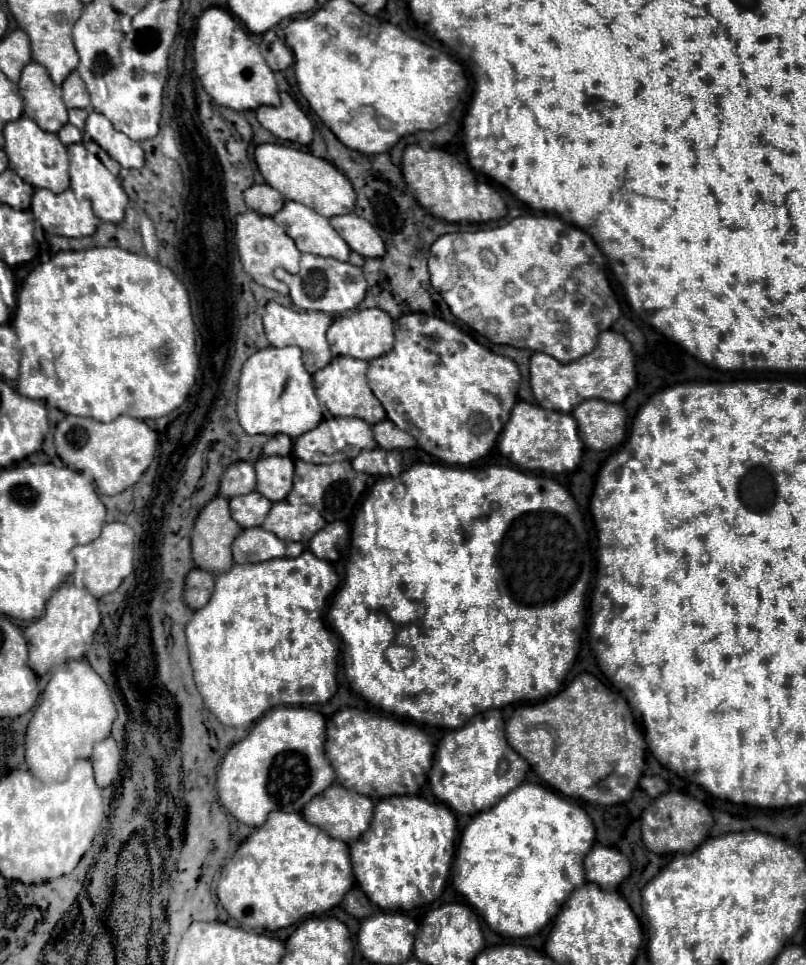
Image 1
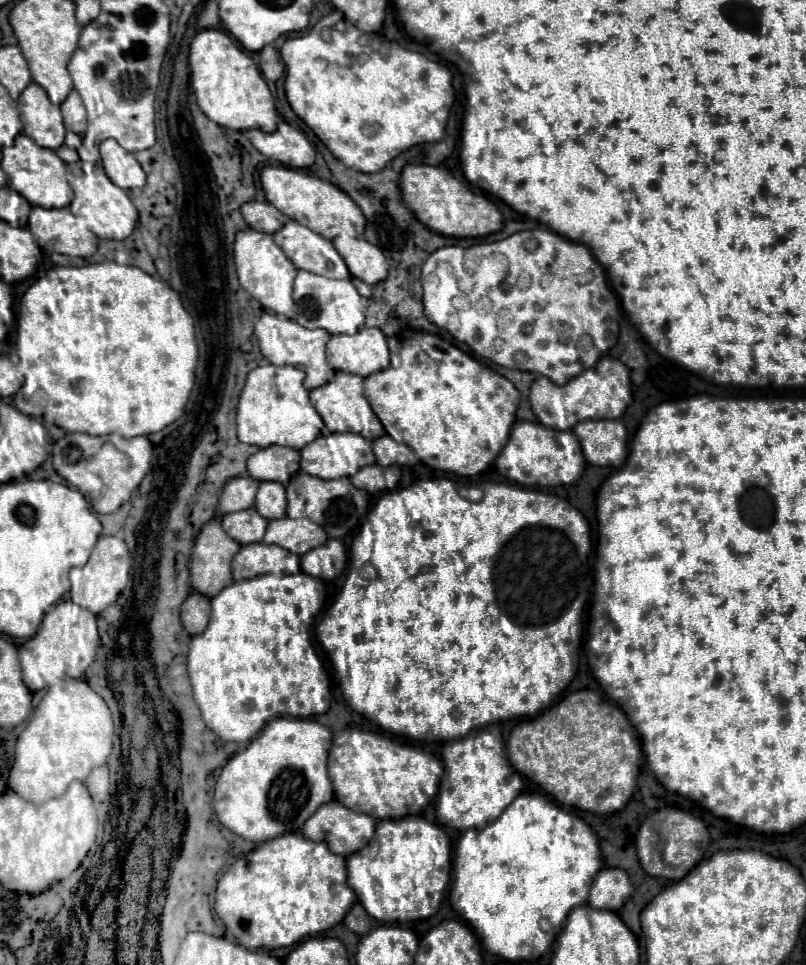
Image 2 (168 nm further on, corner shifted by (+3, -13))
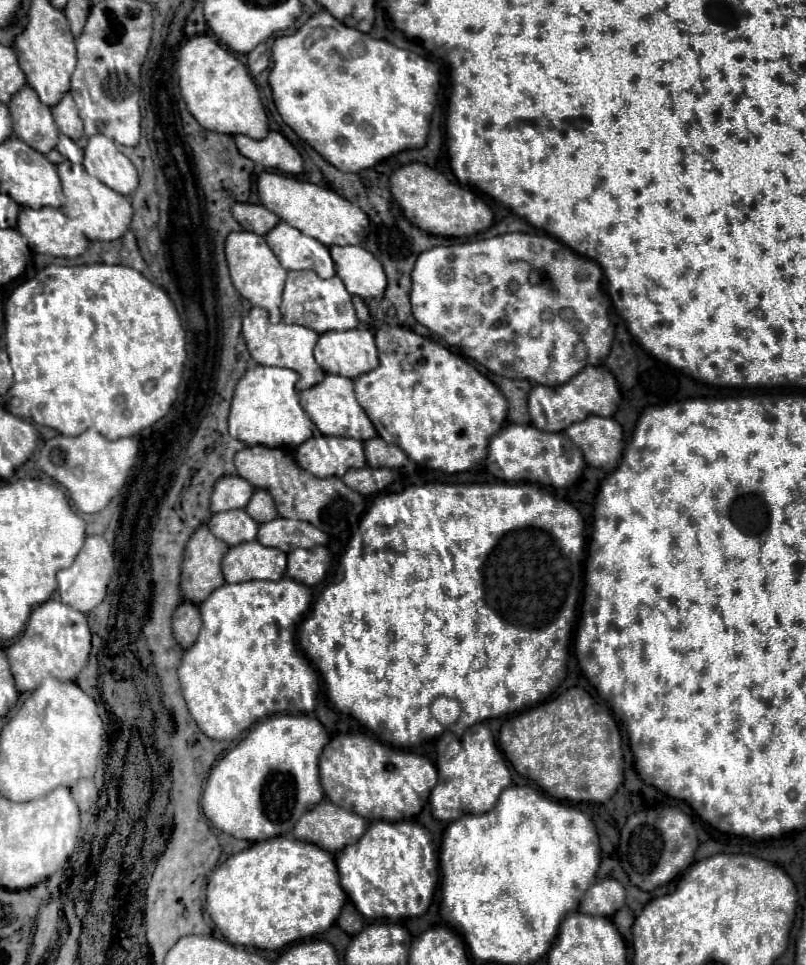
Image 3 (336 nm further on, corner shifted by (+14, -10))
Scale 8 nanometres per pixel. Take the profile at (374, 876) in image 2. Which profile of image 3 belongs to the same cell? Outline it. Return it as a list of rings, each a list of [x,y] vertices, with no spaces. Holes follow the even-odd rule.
[[[383,820],[372,821],[360,841],[348,845],[336,855],[336,865],[340,873],[342,889],[348,893],[356,909],[368,919],[398,921],[406,917],[424,915],[433,901],[436,883],[440,877],[438,857],[432,847],[432,837],[422,825],[414,820],[403,820],[398,823]]]

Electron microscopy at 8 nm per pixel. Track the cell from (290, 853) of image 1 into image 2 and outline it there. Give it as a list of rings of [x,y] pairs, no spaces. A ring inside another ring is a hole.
[[[285,834],[255,846],[253,852],[239,858],[221,876],[215,896],[215,912],[233,938],[249,948],[287,948],[305,936],[313,936],[343,922],[349,908],[355,904],[355,892],[347,886],[345,858],[329,852],[327,844],[317,844],[301,834]]]

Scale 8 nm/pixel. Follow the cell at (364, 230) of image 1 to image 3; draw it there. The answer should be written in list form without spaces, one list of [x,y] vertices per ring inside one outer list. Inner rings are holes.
[[[332,245],[330,255],[336,265],[336,275],[342,279],[350,295],[358,295],[366,303],[382,295],[386,277],[380,261],[370,251],[360,245]]]

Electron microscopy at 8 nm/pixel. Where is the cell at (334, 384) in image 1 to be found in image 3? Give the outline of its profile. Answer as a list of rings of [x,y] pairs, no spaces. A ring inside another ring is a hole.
[[[326,375],[322,383],[304,389],[300,393],[302,409],[306,409],[308,417],[314,421],[314,425],[320,429],[324,435],[338,435],[338,437],[352,437],[358,441],[368,441],[376,437],[376,429],[372,421],[366,417],[364,409],[358,405],[356,395],[354,395],[354,385],[352,379],[342,377],[342,375]]]

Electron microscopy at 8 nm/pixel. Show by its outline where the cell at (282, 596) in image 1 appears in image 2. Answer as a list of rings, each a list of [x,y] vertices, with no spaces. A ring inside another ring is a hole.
[[[303,572],[293,576],[275,574],[233,582],[221,594],[211,598],[213,612],[209,626],[203,634],[193,636],[189,642],[187,672],[203,722],[221,740],[247,742],[275,716],[309,718],[327,712],[332,692],[326,670],[333,672],[333,668],[329,657],[323,655],[323,668],[320,657],[315,654],[325,650],[315,639],[312,628],[315,616],[323,608],[324,598],[323,582],[313,580],[313,576],[305,576]]]

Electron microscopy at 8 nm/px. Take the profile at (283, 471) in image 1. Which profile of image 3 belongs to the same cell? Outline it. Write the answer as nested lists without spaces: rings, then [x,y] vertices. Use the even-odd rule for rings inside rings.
[[[264,489],[254,491],[250,503],[246,505],[246,513],[250,513],[250,517],[254,517],[254,521],[258,521],[258,523],[272,521],[274,517],[278,517],[276,505],[274,505],[270,493],[264,491]]]

